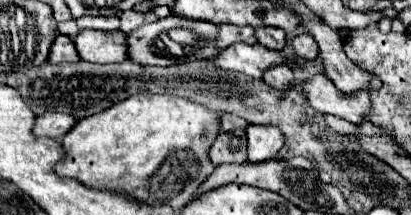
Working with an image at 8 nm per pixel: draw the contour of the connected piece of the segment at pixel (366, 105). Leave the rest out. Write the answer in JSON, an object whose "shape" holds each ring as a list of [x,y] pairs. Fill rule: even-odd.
{"shape":[[[313,76],[305,84],[305,94],[309,104],[323,112],[323,114],[333,114],[337,118],[343,118],[351,124],[361,124],[365,122],[369,110],[371,110],[371,100],[369,94],[363,92],[353,92],[353,94],[341,94],[337,86],[327,76]]]}

